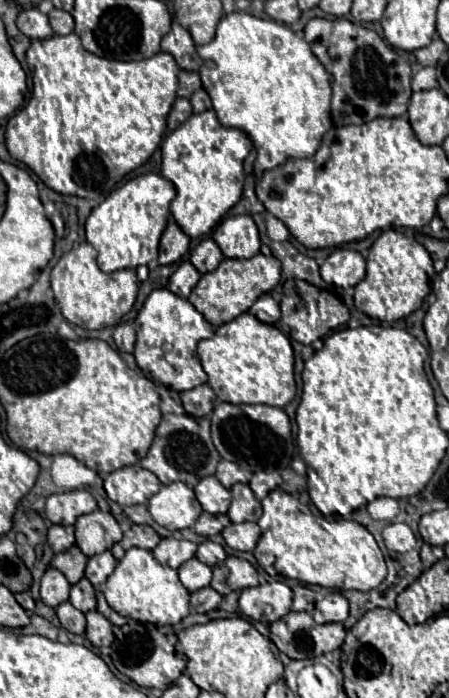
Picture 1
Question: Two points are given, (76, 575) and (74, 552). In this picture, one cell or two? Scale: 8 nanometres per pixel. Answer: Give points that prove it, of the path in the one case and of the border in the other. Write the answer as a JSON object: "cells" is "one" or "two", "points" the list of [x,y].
{"cells":"one","points":[[77,564]]}

